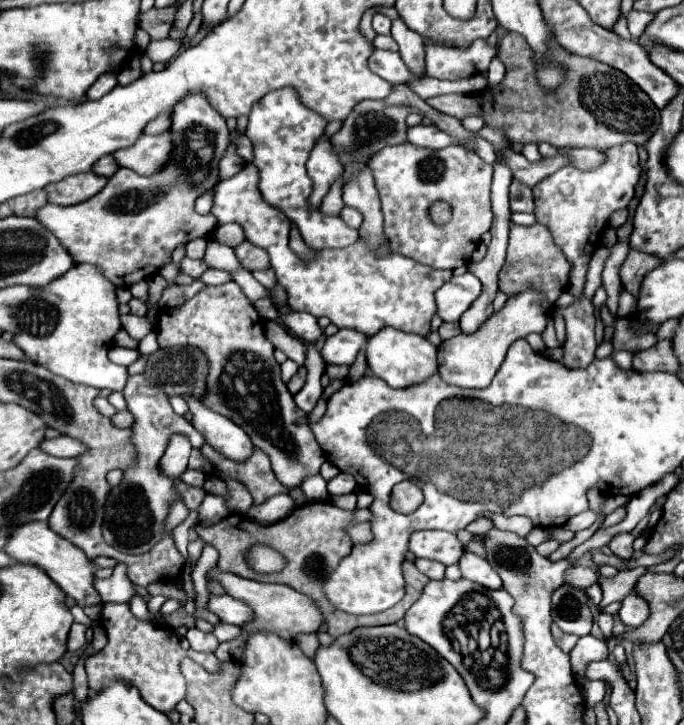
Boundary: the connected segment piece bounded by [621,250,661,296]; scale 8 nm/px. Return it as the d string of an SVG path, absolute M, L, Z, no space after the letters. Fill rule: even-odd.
M635 250L629 252L629 254L627 254L627 260L625 260L623 266L621 266L623 288L625 288L627 292L631 292L633 296L637 296L639 284L641 284L643 276L645 276L649 270L657 268L659 264L661 264L661 260L655 258L655 256L647 256L647 254L635 252Z

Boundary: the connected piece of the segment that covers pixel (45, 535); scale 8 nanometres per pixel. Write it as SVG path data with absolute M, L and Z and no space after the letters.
M29 522L23 524L21 528L15 530L15 534L11 536L11 540L5 546L5 552L23 564L35 564L41 570L45 570L51 580L67 594L71 596L81 608L85 606L95 606L101 604L101 596L97 596L97 590L93 588L93 580L95 580L95 564L85 556L85 552L81 552L79 548L75 548L69 540L65 540L63 536L57 536L47 522Z

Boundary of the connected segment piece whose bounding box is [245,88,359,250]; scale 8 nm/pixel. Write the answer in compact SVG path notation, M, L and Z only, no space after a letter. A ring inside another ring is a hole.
M279 88L265 94L251 108L249 124L245 130L245 134L253 142L253 152L255 152L253 164L259 168L259 176L261 176L259 190L265 202L283 210L287 218L291 218L297 224L303 242L311 250L345 248L359 238L359 232L347 226L343 218L323 216L319 210L307 208L307 198L313 192L313 182L305 172L305 162L315 142L325 134L325 126L327 120L323 116L317 116L317 112L309 112L309 108L301 104L295 88Z

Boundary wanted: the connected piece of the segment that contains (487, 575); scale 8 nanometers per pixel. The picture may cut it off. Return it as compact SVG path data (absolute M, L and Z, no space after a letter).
M465 552L459 560L459 566L461 566L463 578L467 578L475 584L483 584L485 588L491 588L491 590L501 588L501 578L497 576L493 566L485 558L481 558L473 552Z

